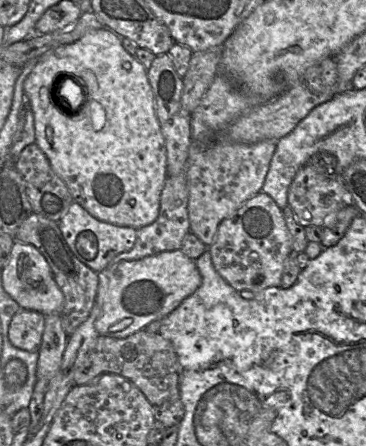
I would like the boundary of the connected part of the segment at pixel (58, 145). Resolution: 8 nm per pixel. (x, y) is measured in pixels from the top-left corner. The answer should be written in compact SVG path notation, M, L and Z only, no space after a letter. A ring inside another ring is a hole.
M101 28L88 31L79 40L71 44L53 48L37 60L34 68L26 77L23 88L24 96L30 103L34 114L35 143L48 158L55 174L66 184L74 202L78 203L98 220L117 226L132 227L137 230L152 224L159 215L160 196L168 177L165 141L156 115L154 95L149 83L147 70L134 56L130 55L123 48L122 39L112 30ZM65 78L73 78L82 86L83 98L77 108L68 109L56 96L56 87Z

